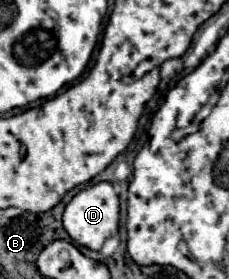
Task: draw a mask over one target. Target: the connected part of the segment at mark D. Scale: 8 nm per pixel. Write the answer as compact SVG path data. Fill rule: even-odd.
M100 181L96 185L90 185L90 187L84 187L82 191L78 191L72 197L72 201L66 205L66 211L62 217L64 229L68 231L72 241L78 245L84 245L88 249L94 249L94 251L100 251L104 241L118 233L119 219L120 201L118 201L118 195L116 195L112 183L108 183L108 181Z

